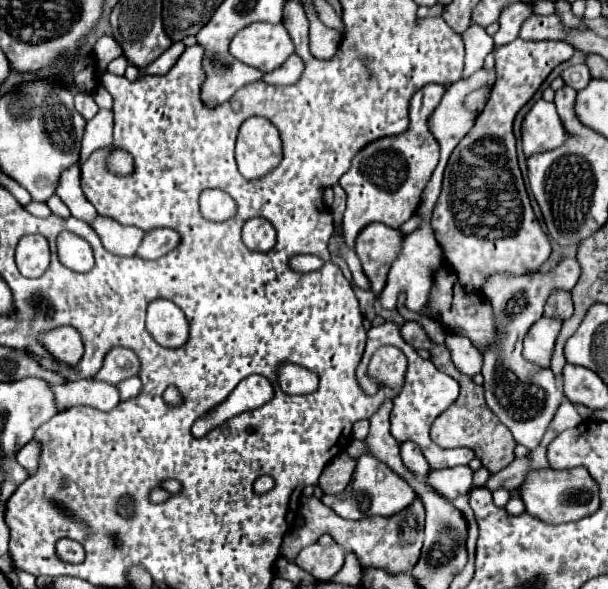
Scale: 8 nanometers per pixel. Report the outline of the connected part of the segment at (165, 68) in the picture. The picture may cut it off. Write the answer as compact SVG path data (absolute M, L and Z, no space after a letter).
M178 41L178 43L172 43L172 47L166 51L166 53L162 53L154 63L150 63L146 69L140 69L140 73L142 75L162 75L162 73L168 73L170 69L172 69L172 65L178 61L178 57L182 55L182 51L186 49L186 45L182 43L182 41Z

